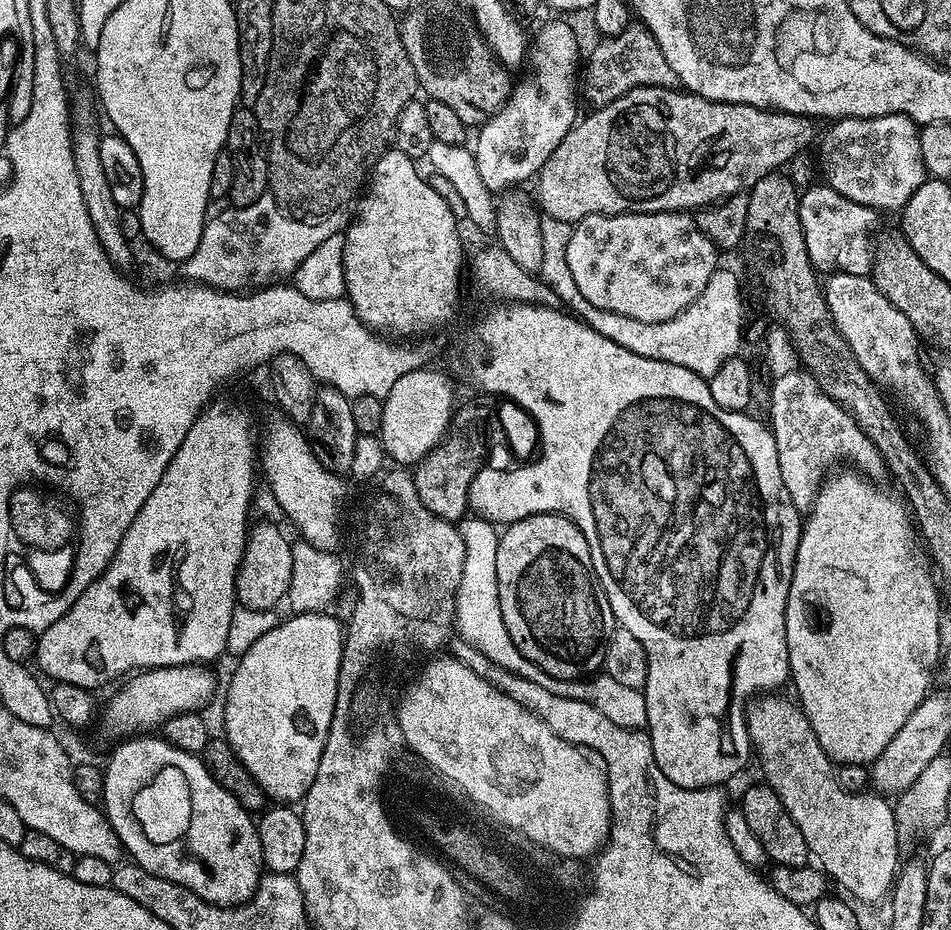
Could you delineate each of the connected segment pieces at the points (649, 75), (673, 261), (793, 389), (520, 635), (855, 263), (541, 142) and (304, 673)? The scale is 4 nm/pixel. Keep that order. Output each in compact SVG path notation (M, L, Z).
M629 26L617 36L606 36L592 48L592 53L587 53L586 63L582 68L582 96L592 103L593 109L604 108L610 102L622 98L635 88L676 88L678 81L674 70L670 70L670 62L666 62L666 54L658 46L658 42L648 29L643 26Z
M687 211L623 212L617 216L603 216L602 214L587 216L575 221L572 237L566 246L566 262L570 265L570 274L574 274L574 286L578 286L582 298L586 298L586 302L590 302L590 306L594 306L598 310L626 314L626 318L638 318L638 322L666 322L691 306L698 298L698 294L702 294L702 290L706 290L706 282L710 282L710 274L716 272L718 267L716 255L718 255L716 245L710 242L710 238L706 238L706 234L702 234L702 230L698 230L695 219Z
M797 370L782 374L772 384L772 437L778 446L778 467L782 469L782 482L790 493L790 502L801 514L807 513L825 483L828 471L835 464L853 464L855 471L885 471L884 459L874 442L860 429L855 417L837 400L821 391L820 383L807 371Z
M543 512L537 516L527 516L518 522L507 525L499 533L500 541L498 542L498 602L502 610L502 622L506 626L506 630L510 634L510 638L514 642L514 646L518 646L518 650L529 660L538 665L542 670L546 670L546 674L550 674L559 680L579 680L587 678L601 671L604 659L606 658L606 646L610 634L615 632L618 625L614 614L610 610L610 602L608 595L604 593L604 587L600 584L600 579L596 577L596 571L592 565L590 558L590 546L586 542L586 538L582 534L582 530L578 530L578 526L573 520L569 520L566 516L561 516L555 512Z
M818 182L813 188L803 189L800 198L802 234L806 238L810 262L817 273L845 272L855 276L868 276L872 271L872 227L876 224L876 216L878 217L877 209L867 208L843 197L824 182Z
M556 18L544 24L530 40L530 64L532 60L532 76L517 83L509 94L506 103L485 123L479 125L480 137L474 143L474 155L478 174L482 174L482 182L486 182L489 192L499 194L513 186L520 186L523 180L531 181L539 173L540 168L558 150L558 142L566 138L572 125L578 119L576 113L576 96L578 100L578 69L582 64L580 44L576 41L576 32L567 24L567 19Z
M324 610L301 612L289 615L289 620L286 620L286 618L281 619L274 626L274 630L270 630L270 634L262 634L262 638L258 638L258 642L254 642L254 646L250 646L250 650L246 650L246 654L242 654L235 661L236 669L232 672L232 681L228 684L228 693L224 696L225 733L223 732L223 735L226 737L228 745L234 750L234 754L238 754L242 766L246 766L246 770L254 778L254 782L258 782L258 786L264 791L265 797L269 801L279 802L284 806L292 806L303 801L304 795L307 794L322 756L325 738L328 736L330 722L332 721L336 690L338 688L338 666L344 649L344 632L342 631L341 621L339 624L334 617L327 616L328 614Z

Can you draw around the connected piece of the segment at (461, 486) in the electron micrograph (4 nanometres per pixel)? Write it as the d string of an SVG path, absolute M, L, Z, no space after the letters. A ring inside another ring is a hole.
M472 430L467 435L464 432L447 432L444 439L435 448L431 448L420 459L420 463L415 465L412 481L418 490L418 498L422 506L426 506L426 510L430 510L438 518L453 522L465 519L469 511L468 491L472 484L477 483L481 475L480 463L483 462L486 452L483 439L476 444L480 438L482 438L481 433L476 430ZM469 437L472 439L472 444L468 444Z

